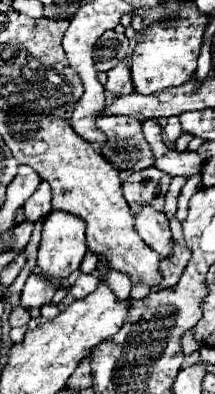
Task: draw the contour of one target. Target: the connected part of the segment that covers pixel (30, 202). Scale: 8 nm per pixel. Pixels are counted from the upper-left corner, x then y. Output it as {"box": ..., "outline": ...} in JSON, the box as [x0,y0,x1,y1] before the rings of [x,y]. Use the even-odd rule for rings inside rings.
{"box":[25,181,51,221],"outline":[[[41,181],[37,191],[25,203],[25,221],[37,221],[41,215],[49,215],[51,211],[51,189],[47,181]]]}

